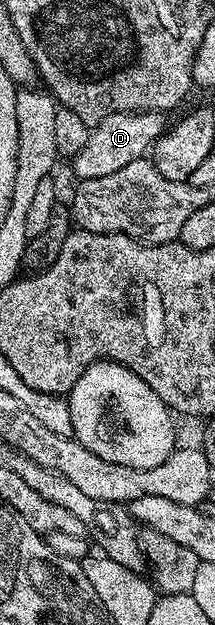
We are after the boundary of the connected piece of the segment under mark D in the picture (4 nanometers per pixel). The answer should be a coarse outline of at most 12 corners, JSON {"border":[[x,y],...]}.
{"border":[[162,113],[110,114],[73,157],[76,179],[110,176],[165,132]]}

